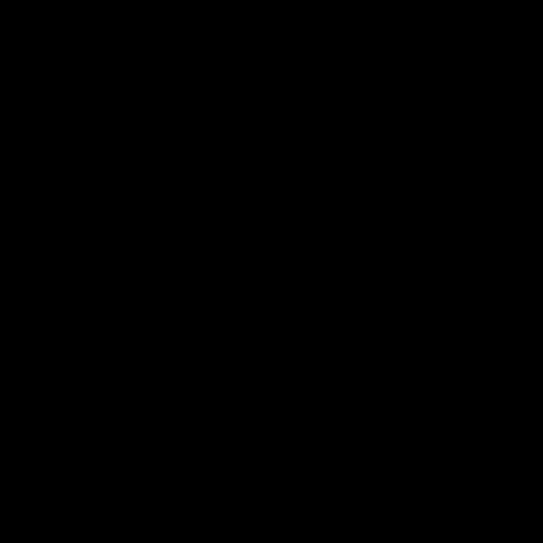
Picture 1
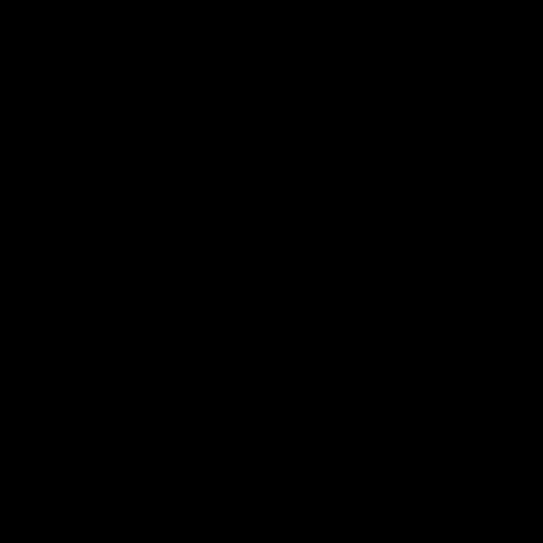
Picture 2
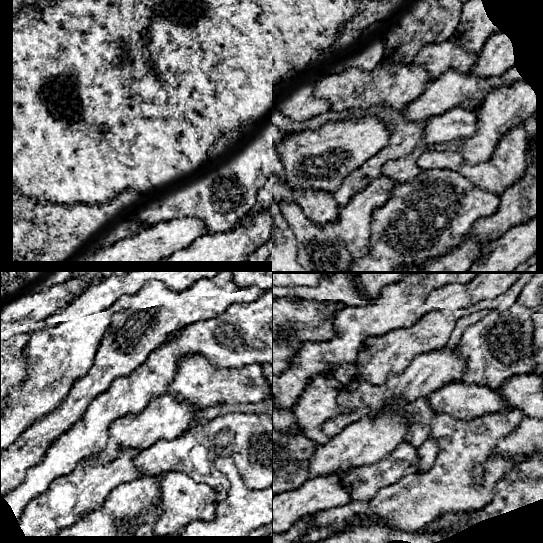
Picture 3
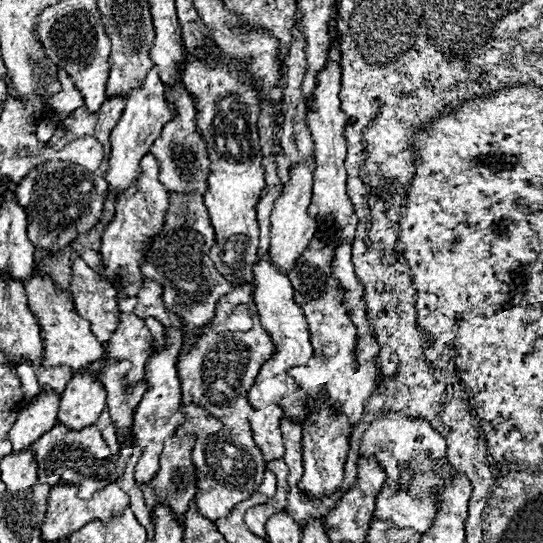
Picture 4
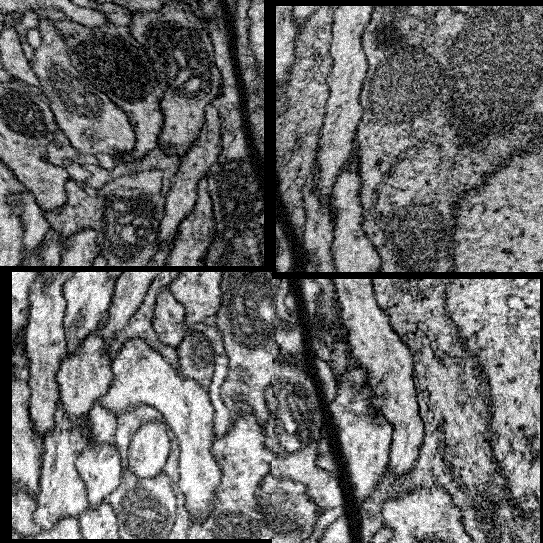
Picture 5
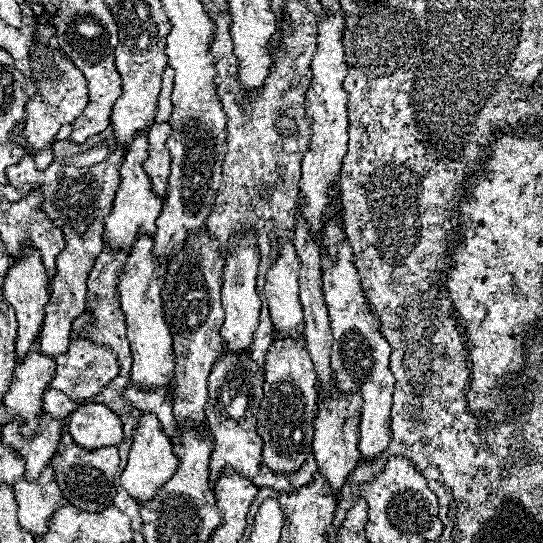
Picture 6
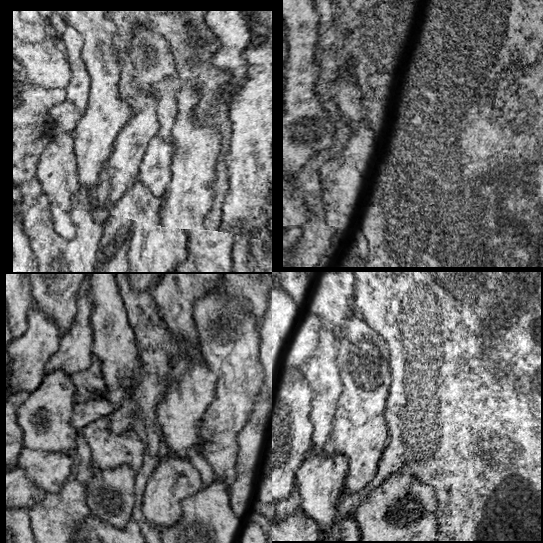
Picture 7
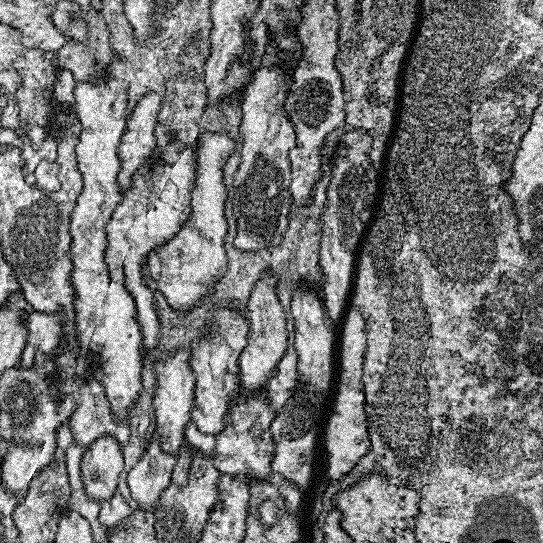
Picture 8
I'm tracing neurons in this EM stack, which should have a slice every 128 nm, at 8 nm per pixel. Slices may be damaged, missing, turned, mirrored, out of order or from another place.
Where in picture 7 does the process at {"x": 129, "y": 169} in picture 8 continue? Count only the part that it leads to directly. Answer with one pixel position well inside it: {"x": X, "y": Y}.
{"x": 129, "y": 147}

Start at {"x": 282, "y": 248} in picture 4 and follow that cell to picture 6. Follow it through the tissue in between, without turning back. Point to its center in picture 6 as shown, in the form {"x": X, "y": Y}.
{"x": 283, "y": 282}

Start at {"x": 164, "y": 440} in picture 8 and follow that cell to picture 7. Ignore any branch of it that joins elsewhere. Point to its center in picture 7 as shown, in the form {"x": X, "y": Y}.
{"x": 192, "y": 386}

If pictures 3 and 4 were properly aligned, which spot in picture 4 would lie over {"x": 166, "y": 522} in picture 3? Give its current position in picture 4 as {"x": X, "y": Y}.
{"x": 57, "y": 70}

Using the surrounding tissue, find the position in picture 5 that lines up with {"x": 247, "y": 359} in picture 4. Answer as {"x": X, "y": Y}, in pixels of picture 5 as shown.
{"x": 307, "y": 397}

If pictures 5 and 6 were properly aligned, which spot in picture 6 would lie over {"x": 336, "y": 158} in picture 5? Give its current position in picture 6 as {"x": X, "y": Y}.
{"x": 323, "y": 112}

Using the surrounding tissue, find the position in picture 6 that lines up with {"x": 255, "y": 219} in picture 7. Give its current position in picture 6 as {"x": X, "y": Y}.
{"x": 248, "y": 212}

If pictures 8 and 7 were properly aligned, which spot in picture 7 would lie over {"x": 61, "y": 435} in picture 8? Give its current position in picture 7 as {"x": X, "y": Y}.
{"x": 72, "y": 476}

